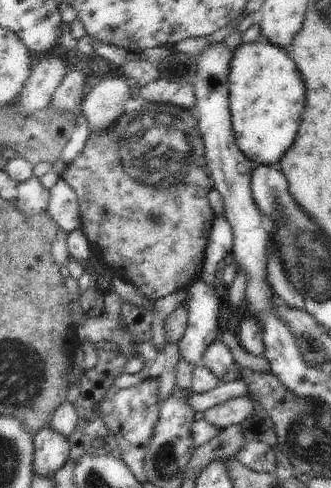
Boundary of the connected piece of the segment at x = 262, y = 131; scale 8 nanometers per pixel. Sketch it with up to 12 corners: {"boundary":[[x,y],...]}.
{"boundary":[[289,49],[236,50],[238,145],[272,165],[296,143],[308,87]]}

